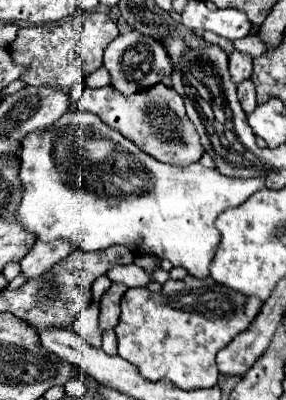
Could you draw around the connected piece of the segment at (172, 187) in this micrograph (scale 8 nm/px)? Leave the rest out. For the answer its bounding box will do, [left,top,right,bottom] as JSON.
[17,110,263,278]

